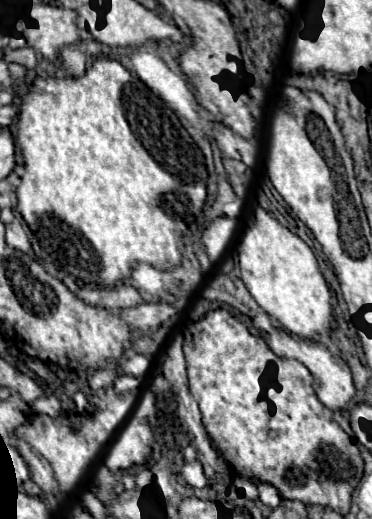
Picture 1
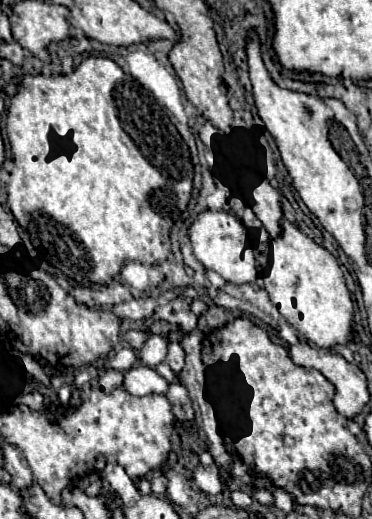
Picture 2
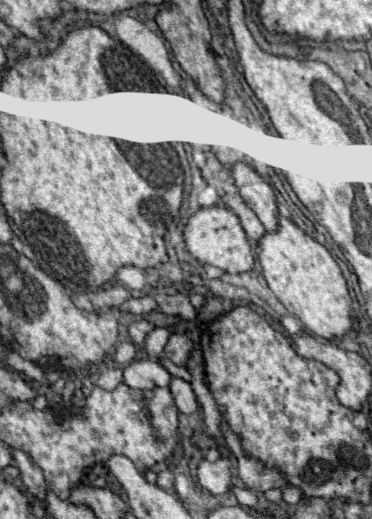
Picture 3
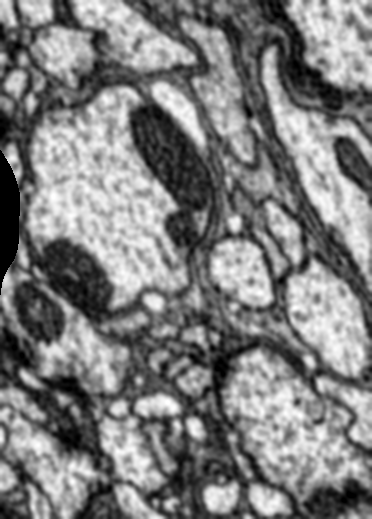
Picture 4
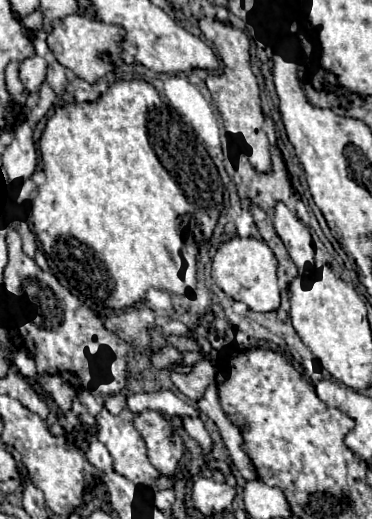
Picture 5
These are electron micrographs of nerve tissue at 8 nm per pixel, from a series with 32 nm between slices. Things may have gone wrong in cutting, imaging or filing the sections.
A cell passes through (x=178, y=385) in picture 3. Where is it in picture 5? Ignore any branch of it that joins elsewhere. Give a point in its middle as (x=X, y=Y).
(x=193, y=426)

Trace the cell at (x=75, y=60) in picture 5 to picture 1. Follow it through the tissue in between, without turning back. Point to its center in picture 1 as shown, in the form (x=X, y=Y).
(x=45, y=28)

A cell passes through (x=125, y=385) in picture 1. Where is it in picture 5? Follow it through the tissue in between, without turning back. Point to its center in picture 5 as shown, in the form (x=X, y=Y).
(x=115, y=403)

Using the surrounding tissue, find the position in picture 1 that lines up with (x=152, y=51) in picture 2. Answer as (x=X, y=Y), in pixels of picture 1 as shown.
(x=161, y=55)

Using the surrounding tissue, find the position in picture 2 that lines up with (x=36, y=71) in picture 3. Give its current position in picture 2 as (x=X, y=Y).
(x=49, y=94)

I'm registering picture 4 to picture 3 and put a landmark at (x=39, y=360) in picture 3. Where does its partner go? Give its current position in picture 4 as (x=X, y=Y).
(x=53, y=378)

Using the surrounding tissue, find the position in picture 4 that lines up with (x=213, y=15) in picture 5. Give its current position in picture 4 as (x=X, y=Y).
(x=197, y=17)

